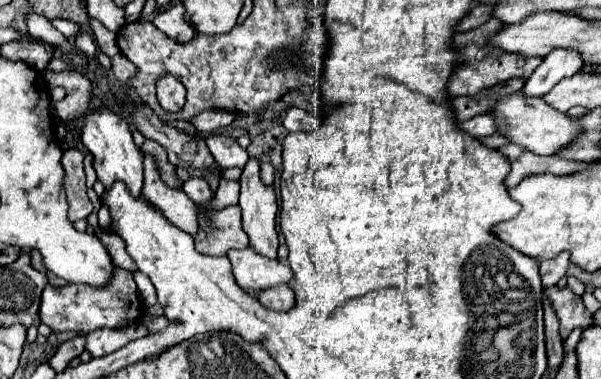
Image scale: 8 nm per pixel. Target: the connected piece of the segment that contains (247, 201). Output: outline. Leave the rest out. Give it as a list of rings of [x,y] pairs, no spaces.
[[[256,157],[248,159],[246,169],[240,177],[240,209],[242,209],[244,231],[250,237],[250,247],[254,247],[256,253],[262,253],[270,259],[276,257],[276,249],[278,249],[278,233],[276,233],[278,203],[276,203],[274,187],[264,185],[260,179],[260,161]]]

